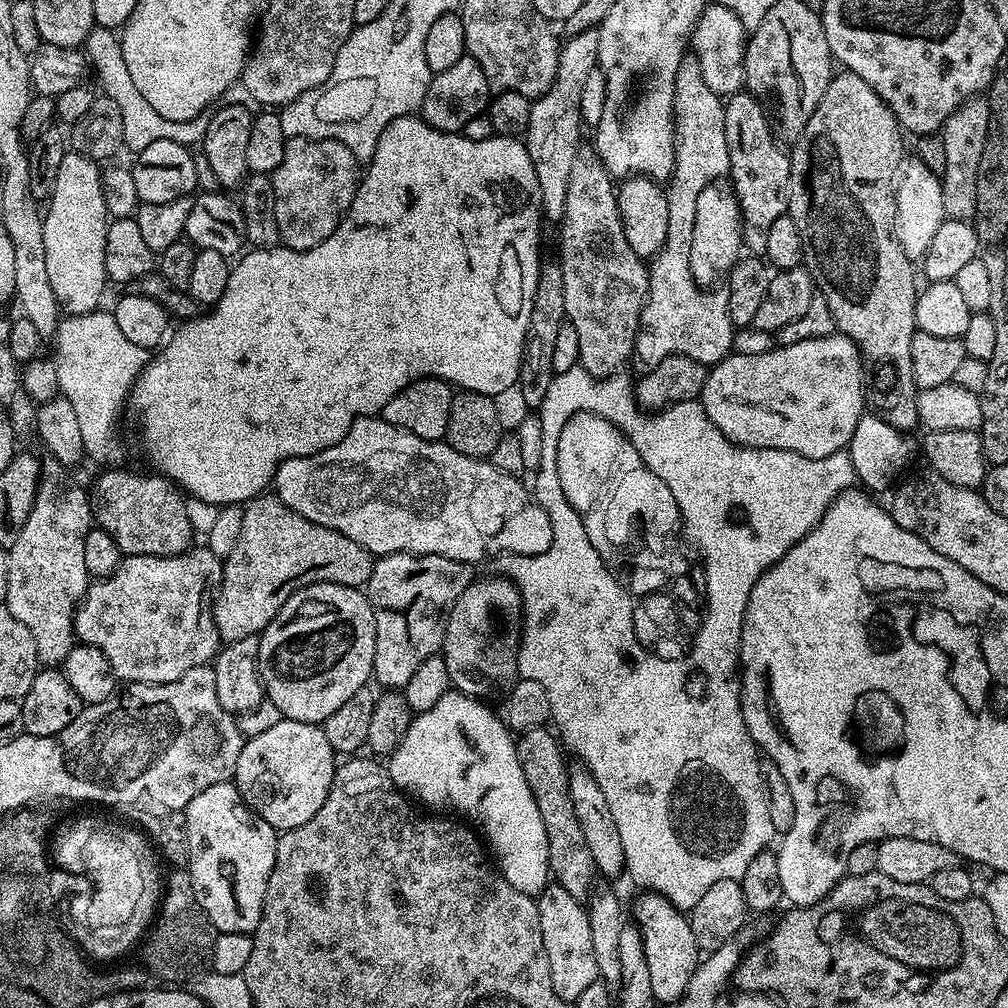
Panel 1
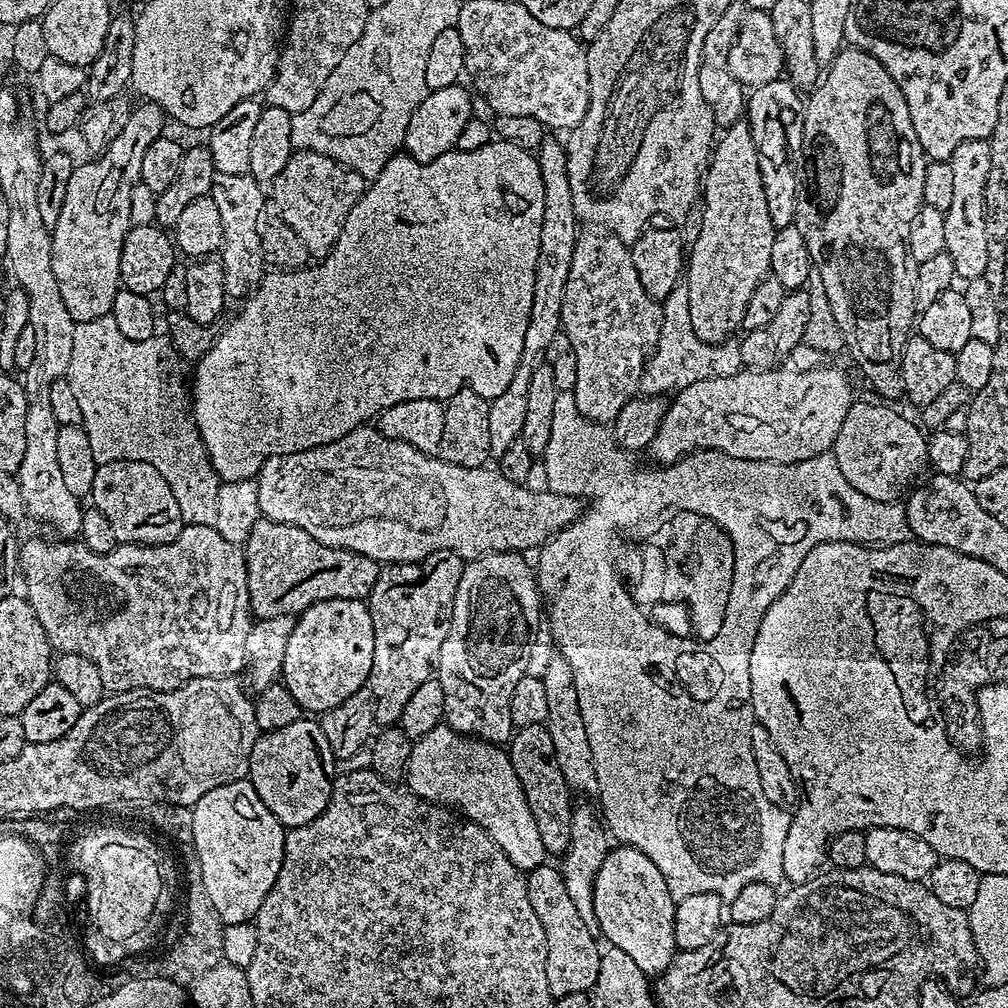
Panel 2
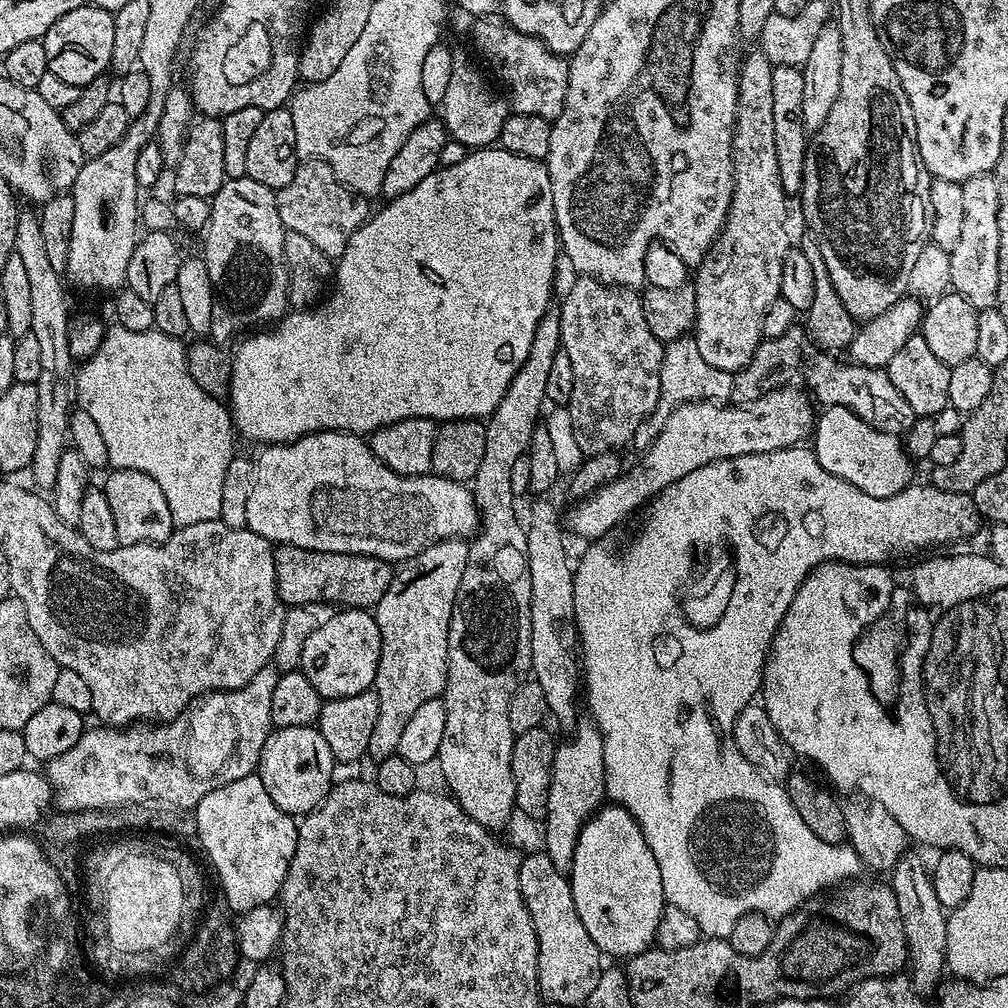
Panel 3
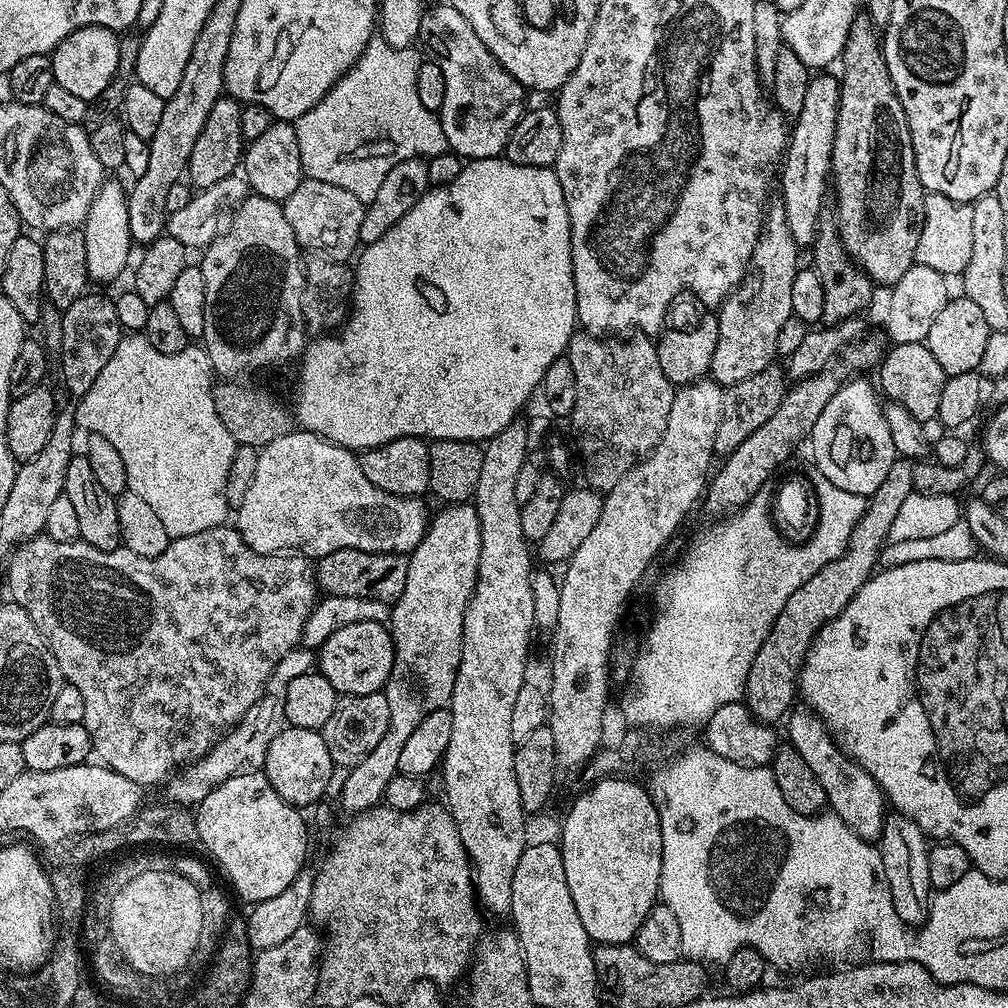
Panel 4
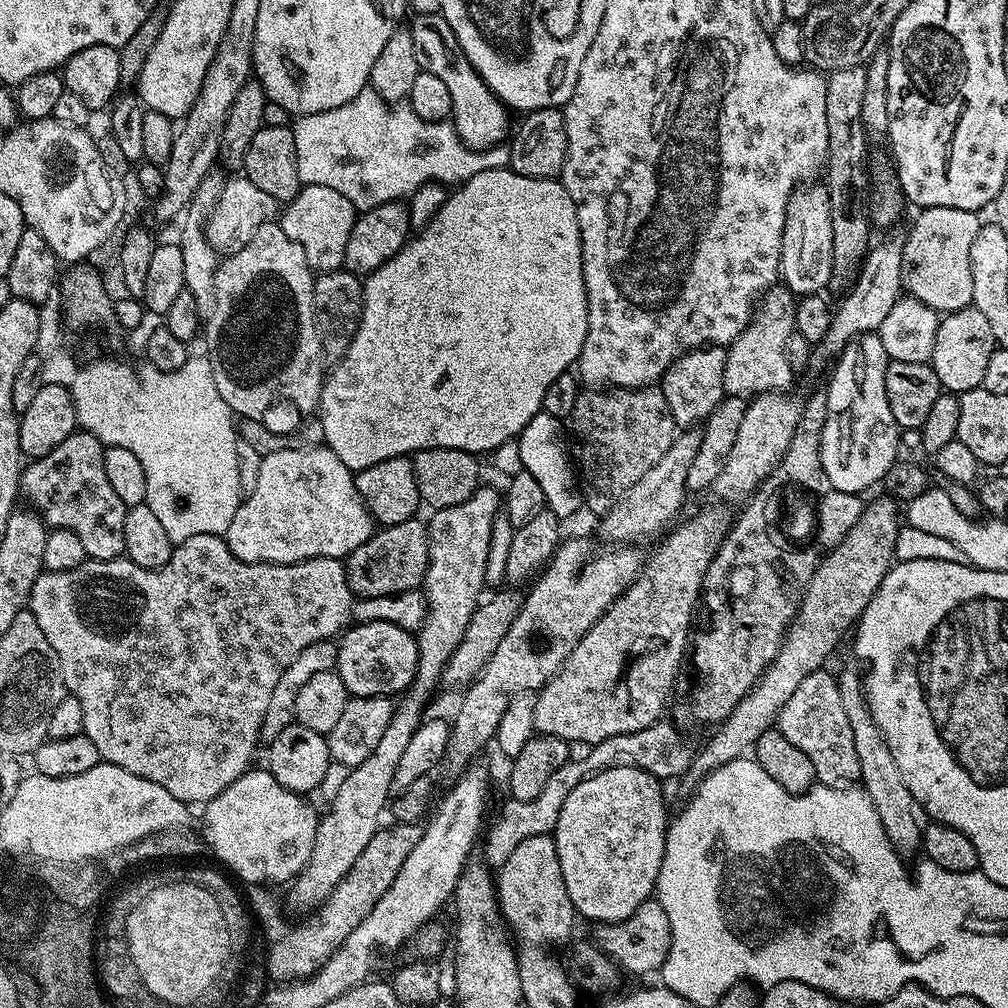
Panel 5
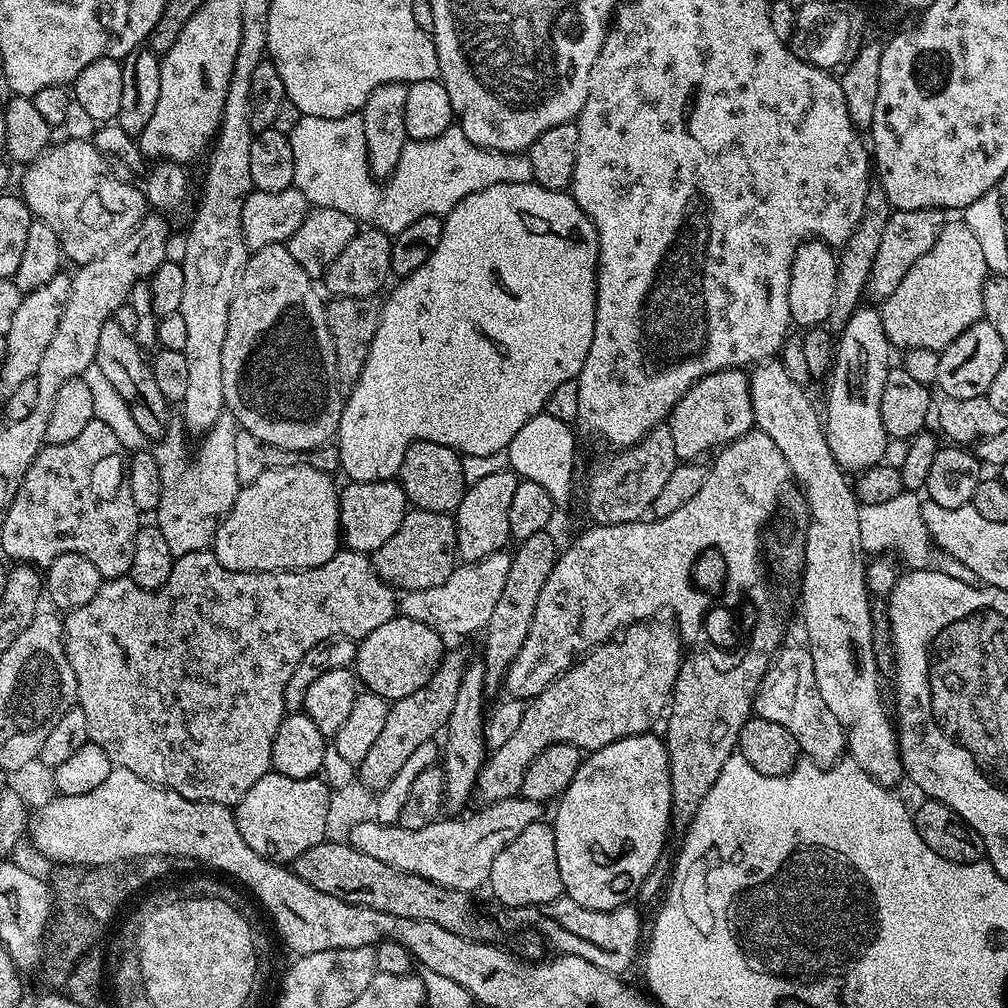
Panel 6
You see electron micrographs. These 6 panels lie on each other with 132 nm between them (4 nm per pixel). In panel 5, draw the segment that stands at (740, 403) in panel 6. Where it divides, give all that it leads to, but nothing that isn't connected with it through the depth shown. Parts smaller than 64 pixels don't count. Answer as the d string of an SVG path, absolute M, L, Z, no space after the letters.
M705 346L692 348L664 371L664 377L658 381L660 393L670 405L670 414L674 414L677 429L688 430L703 425L725 398L724 375L728 349L724 346Z

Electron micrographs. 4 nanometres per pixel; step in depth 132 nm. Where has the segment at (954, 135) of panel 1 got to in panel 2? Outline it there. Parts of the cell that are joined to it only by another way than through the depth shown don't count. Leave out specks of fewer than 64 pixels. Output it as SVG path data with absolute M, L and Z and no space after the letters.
M967 140L954 150L948 161L950 170L954 170L954 195L950 206L944 211L944 251L950 254L954 270L961 281L981 279L988 271L988 235L986 234L986 182L990 174L990 150L988 140Z

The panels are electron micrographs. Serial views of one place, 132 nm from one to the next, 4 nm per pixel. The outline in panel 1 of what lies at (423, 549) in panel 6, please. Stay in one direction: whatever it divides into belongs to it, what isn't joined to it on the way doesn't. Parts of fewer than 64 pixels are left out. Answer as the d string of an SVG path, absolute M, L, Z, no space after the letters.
M261 494L243 505L242 531L229 556L223 557L220 590L212 601L212 613L221 641L259 636L298 590L311 584L337 584L363 589L376 560L366 546L302 518L274 494Z

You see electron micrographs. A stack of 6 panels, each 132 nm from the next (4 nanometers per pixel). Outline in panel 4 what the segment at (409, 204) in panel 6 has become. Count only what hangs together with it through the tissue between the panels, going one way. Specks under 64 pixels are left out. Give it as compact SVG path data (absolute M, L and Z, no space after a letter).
M383 38L369 40L354 67L337 80L322 102L295 121L298 154L302 154L302 170L307 179L342 186L342 190L350 190L354 198L367 206L374 194L378 194L382 178L386 178L386 174L390 174L398 162L406 162L412 156L431 158L449 151L439 115L426 110L418 98L418 66L422 60L420 56L416 57L416 52L415 47L390 46Z

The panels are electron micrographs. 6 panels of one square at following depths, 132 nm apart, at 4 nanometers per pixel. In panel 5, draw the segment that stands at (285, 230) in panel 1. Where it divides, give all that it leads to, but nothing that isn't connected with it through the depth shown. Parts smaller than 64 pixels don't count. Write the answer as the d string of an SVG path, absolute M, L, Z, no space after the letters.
M303 185L300 193L283 205L278 216L278 223L286 235L294 238L302 250L306 250L308 265L313 273L338 272L344 268L346 242L350 242L350 230L354 226L358 210L350 198L330 190L330 186Z

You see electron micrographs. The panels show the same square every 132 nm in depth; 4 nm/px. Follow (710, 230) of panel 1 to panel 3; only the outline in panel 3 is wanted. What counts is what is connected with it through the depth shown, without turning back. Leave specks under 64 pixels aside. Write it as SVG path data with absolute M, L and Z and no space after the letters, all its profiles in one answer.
M753 50L740 66L740 76L736 81L736 126L732 130L732 173L734 174L734 186L732 187L732 201L728 217L724 223L724 229L720 231L712 248L704 255L702 263L695 265L694 283L696 285L696 322L694 325L694 339L698 346L698 354L702 354L705 362L710 362L723 372L737 373L747 366L754 354L756 347L762 339L762 318L770 306L770 302L780 299L780 287L782 286L782 258L786 258L790 241L788 241L788 200L789 193L782 186L782 176L778 174L778 150L774 146L774 86L770 82L774 65L766 58L766 54L759 50Z

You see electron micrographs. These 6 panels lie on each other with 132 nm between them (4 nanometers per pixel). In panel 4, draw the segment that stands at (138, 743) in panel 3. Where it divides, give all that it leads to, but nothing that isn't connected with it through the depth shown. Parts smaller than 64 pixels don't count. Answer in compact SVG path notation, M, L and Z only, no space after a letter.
M298 646L274 666L272 677L268 679L266 694L260 697L260 701L237 722L219 742L212 745L212 749L201 760L193 760L185 764L179 774L173 775L167 781L167 799L173 804L185 806L199 806L204 801L206 794L214 790L222 782L226 782L239 772L250 772L263 769L266 762L266 750L270 750L270 742L278 735L285 723L284 707L286 706L286 686L294 682L302 674L313 671L318 656L313 649Z

